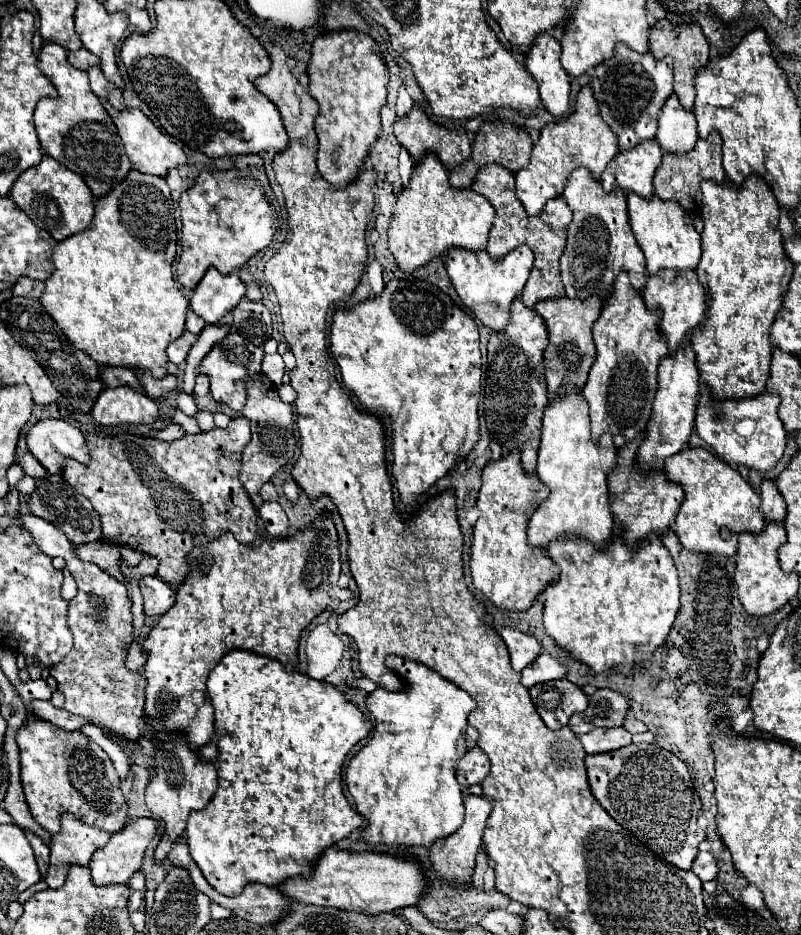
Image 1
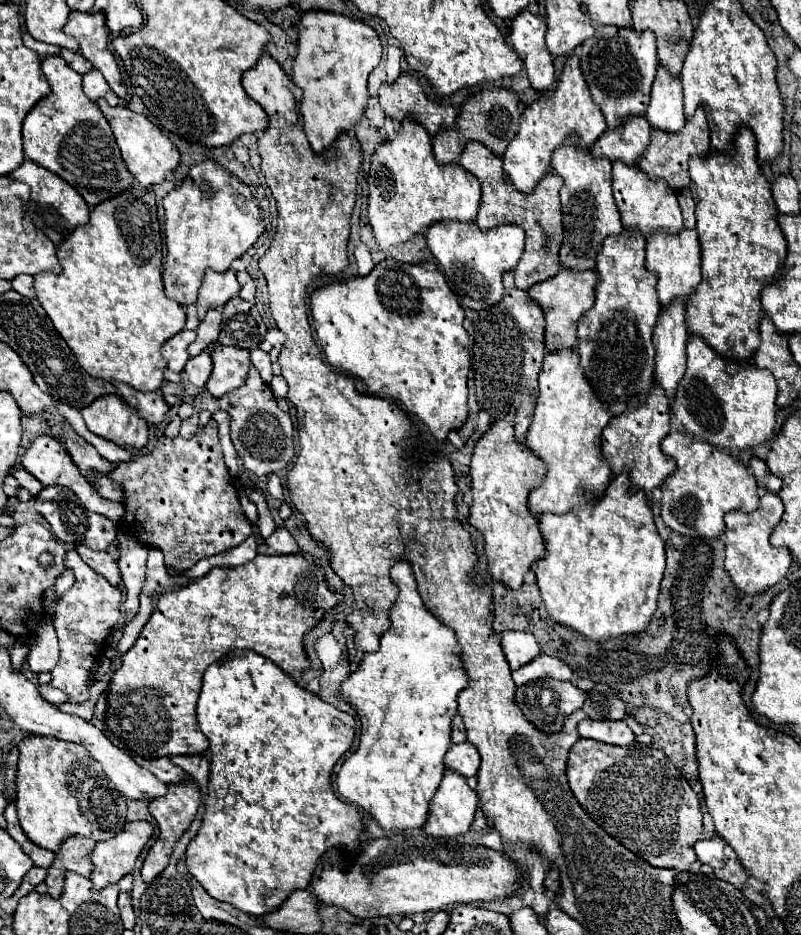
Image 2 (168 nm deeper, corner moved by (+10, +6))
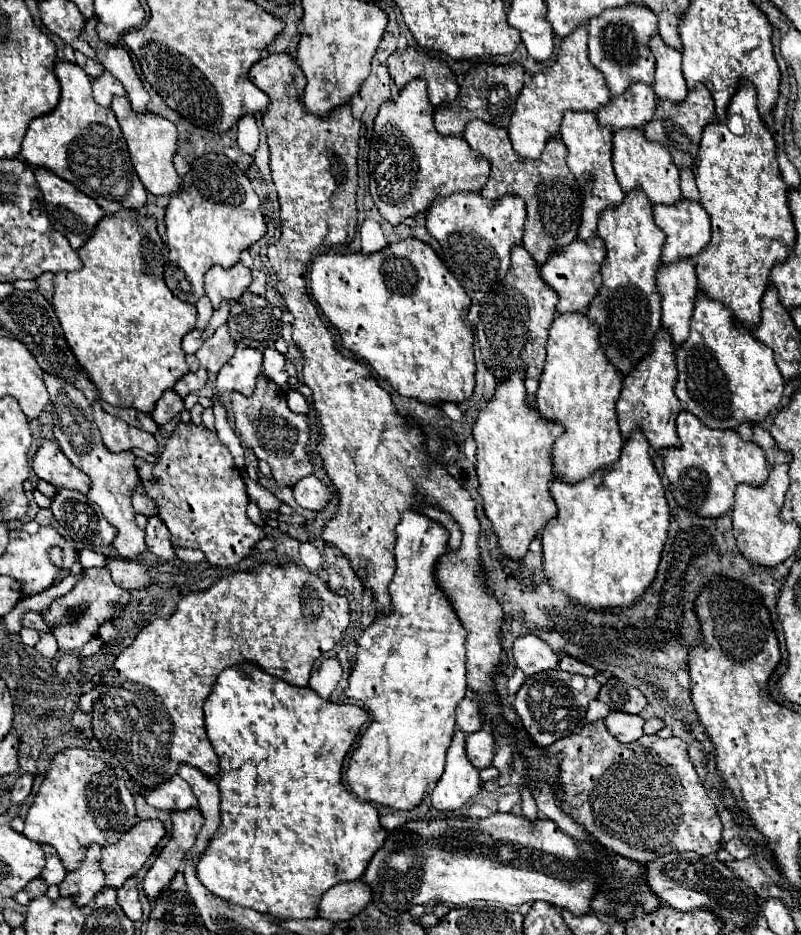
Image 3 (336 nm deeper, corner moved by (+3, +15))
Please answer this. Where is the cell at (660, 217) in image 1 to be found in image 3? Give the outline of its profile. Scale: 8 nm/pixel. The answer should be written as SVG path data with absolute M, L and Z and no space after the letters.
M621 129L613 137L613 167L623 193L641 189L653 205L677 205L683 195L679 189L679 169L673 165L669 151L647 141L641 129Z

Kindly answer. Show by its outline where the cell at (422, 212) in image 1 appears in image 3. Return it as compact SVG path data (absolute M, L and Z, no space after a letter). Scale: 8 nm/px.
M411 81L399 95L381 105L375 119L375 131L371 137L369 151L369 191L375 207L391 225L399 225L409 217L429 211L433 201L443 199L453 193L479 193L489 179L489 161L485 161L477 151L473 151L463 137L443 137L433 127L433 105L427 99L427 83Z

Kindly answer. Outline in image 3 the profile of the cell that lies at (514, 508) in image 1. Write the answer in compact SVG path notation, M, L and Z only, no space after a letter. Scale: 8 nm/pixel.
M521 371L499 383L495 397L479 413L473 425L473 439L477 443L475 467L483 509L493 523L499 547L513 561L521 561L525 557L529 543L539 537L545 525L557 515L557 507L549 495L549 481L553 473L551 449L561 433L561 425L543 421L537 411L531 411L525 399Z

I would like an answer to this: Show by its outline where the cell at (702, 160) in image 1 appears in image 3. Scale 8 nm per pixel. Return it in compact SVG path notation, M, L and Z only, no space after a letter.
M697 85L695 91L689 91L689 95L685 97L683 103L659 101L657 109L655 109L655 117L649 125L645 125L643 133L649 141L655 141L655 143L663 145L665 149L669 149L669 153L673 157L673 163L679 169L683 169L683 167L693 169L703 129L705 129L707 123L713 123L713 121L715 121L715 109L713 109L711 91L705 85Z

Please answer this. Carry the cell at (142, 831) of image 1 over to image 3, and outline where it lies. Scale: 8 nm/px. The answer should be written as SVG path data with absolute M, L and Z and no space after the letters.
M145 819L135 823L121 841L103 845L101 869L109 887L121 887L131 875L135 875L159 841L165 835L165 827L159 819Z

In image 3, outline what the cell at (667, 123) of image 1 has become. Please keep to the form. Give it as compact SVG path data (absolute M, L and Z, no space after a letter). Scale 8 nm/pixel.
M659 35L651 39L649 47L657 59L657 71L653 83L657 99L681 103L687 97L687 85L681 71L681 53L667 47Z

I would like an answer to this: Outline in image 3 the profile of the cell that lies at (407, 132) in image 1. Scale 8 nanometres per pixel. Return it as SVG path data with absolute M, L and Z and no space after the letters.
M407 47L405 51L395 51L387 59L387 67L391 79L399 89L403 89L413 79L425 79L429 101L433 107L441 107L457 99L459 85L453 73L443 61L427 55L425 51L413 47Z

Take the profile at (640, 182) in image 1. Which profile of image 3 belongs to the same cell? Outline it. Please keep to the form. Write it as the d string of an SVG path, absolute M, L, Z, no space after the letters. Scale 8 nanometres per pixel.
M637 83L625 95L611 97L611 101L597 111L597 121L611 131L643 129L653 119L655 105L653 87Z

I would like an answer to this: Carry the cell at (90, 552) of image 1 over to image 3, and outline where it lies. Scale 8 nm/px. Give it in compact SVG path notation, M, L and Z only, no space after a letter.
M107 557L105 569L111 573L113 581L123 587L123 589L141 589L149 587L153 579L147 575L145 567L139 565L137 561L123 561L119 557Z

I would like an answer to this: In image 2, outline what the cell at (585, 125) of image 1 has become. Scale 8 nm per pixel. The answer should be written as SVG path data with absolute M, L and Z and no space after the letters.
M568 56L564 64L564 72L558 80L556 90L550 92L546 98L538 98L532 104L528 104L522 112L518 134L512 138L504 152L504 172L512 178L514 186L522 190L524 194L532 192L536 182L550 170L550 156L556 146L560 146L566 136L576 134L580 146L592 146L594 140L606 130L606 122L602 118L602 112L592 100L592 94L586 86L586 80L580 70L578 56Z

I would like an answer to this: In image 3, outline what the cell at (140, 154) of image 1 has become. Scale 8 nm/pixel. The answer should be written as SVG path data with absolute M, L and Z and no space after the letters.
M113 97L111 109L117 115L117 121L119 121L125 141L127 141L127 149L129 149L133 167L135 167L141 183L145 185L145 189L153 195L177 193L179 177L173 167L173 157L177 153L177 143L179 143L177 127L169 119L165 119L157 113L133 113L127 97Z

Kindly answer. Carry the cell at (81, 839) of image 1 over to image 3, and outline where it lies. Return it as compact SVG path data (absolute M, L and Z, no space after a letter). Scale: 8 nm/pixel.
M89 845L85 853L85 861L79 869L69 871L65 881L61 881L61 897L75 897L77 905L87 905L97 891L105 887L105 875L99 867L101 861L101 847Z

